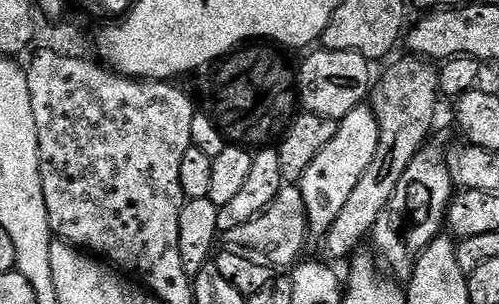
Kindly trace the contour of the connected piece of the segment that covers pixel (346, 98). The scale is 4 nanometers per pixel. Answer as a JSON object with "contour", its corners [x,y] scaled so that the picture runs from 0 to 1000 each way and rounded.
{"contour":[[[643,168],[629,174],[599,224],[593,240],[593,289],[607,362],[635,385],[655,385],[673,401],[683,401],[709,359],[727,355],[725,332],[743,316],[741,280],[743,204],[731,188],[711,174],[663,174]]]}

